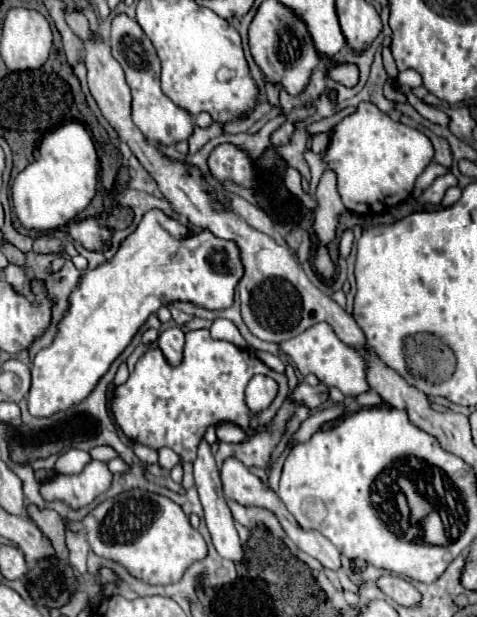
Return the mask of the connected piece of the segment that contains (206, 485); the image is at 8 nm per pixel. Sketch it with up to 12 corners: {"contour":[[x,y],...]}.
{"contour":[[204,439],[194,459],[196,489],[216,551],[242,559],[214,455]]}

